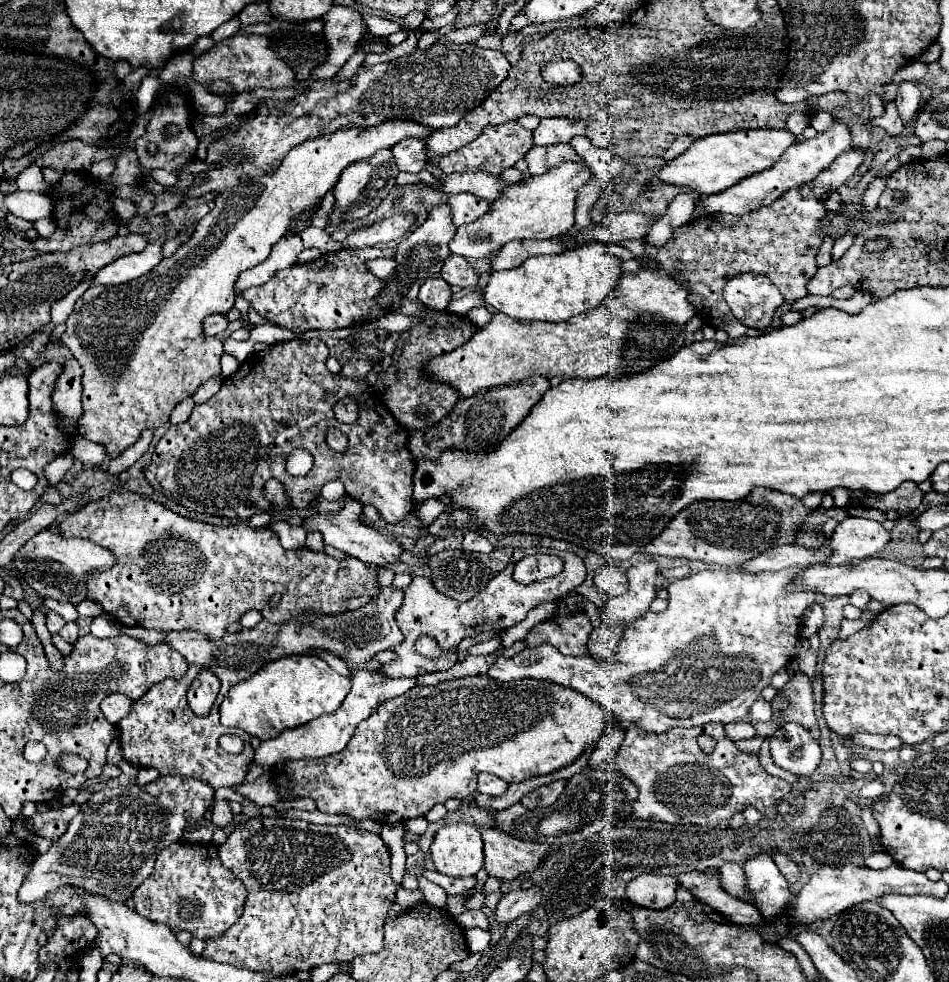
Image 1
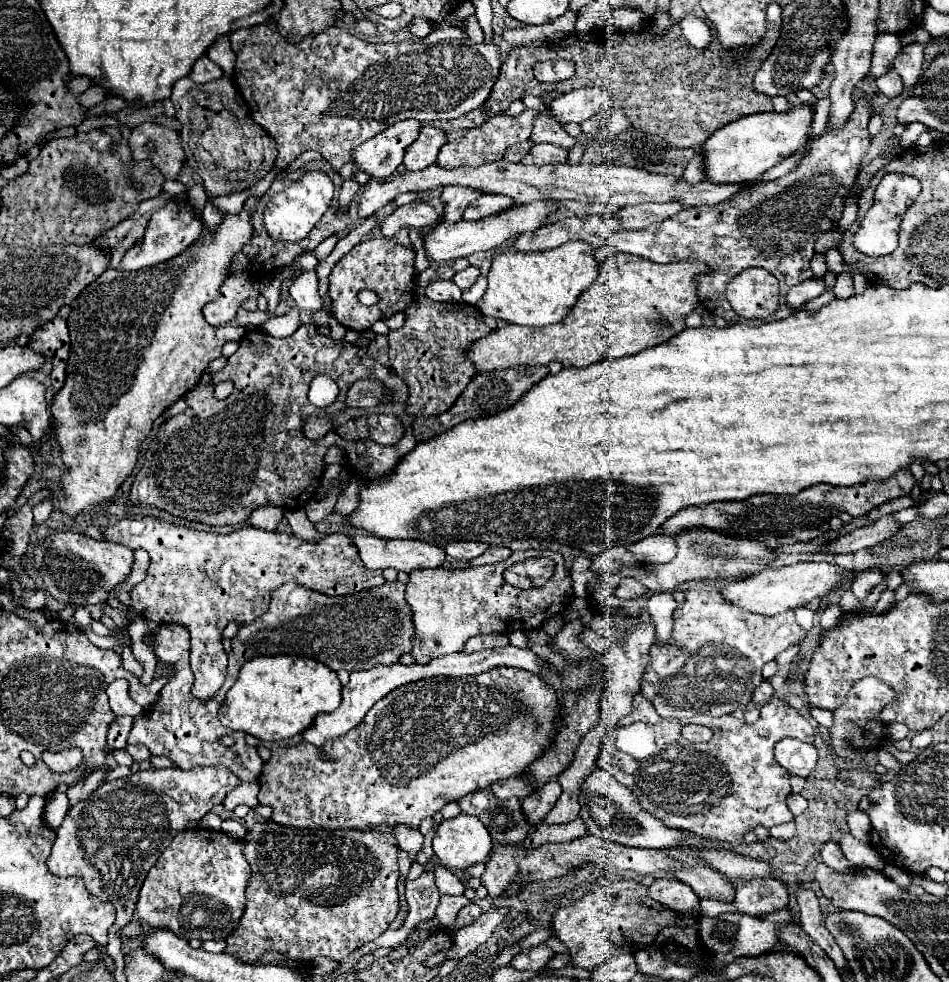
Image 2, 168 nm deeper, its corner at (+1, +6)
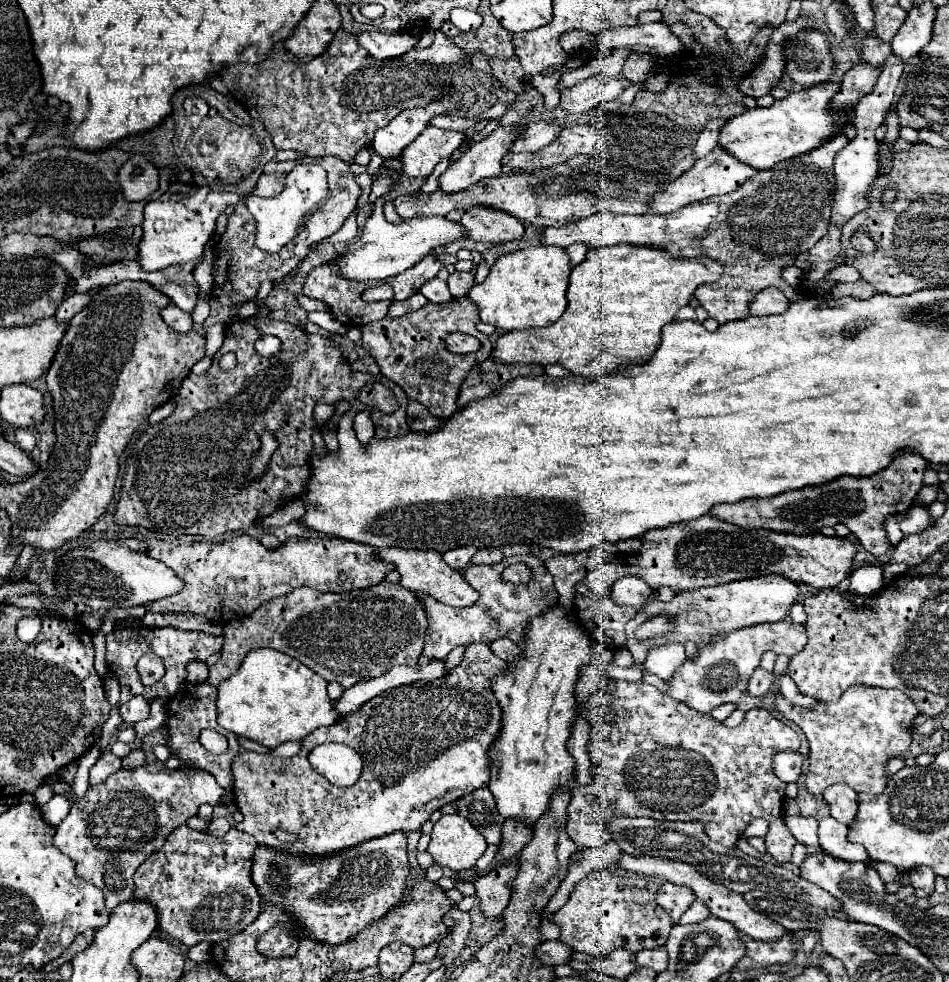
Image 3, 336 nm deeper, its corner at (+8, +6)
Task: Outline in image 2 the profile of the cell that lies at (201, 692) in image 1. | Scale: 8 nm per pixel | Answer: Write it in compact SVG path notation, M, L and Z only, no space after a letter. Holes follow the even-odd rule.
M140 516L140 518L122 518L114 526L102 528L102 538L116 544L124 544L130 550L144 548L150 554L152 564L148 568L148 576L130 590L130 602L134 614L154 622L178 622L190 630L190 638L194 646L190 650L190 666L194 672L194 686L190 692L200 702L212 700L212 696L220 690L220 684L224 684L228 660L222 648L222 630L226 628L226 624L232 620L252 622L258 616L262 616L268 610L270 596L278 586L286 582L296 582L304 588L316 590L326 596L348 596L384 584L382 572L368 570L362 564L356 546L346 534L328 534L324 536L324 540L314 544L314 542L304 542L294 534L288 536L286 532L278 532L278 530L270 532L270 530L254 528L250 524L242 526L232 534L212 534L212 532L192 530L182 524L164 522L160 518Z

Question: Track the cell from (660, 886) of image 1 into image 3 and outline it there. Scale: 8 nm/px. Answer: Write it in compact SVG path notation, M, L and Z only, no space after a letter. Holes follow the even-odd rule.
M665 882L657 892L657 904L661 904L673 918L673 924L679 924L679 916L691 906L695 894L687 886Z

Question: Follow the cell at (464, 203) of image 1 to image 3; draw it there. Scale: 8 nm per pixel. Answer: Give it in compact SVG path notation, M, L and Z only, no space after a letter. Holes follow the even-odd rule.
M471 208L463 214L461 226L465 228L465 238L473 242L509 242L521 240L525 226L515 216L497 212L493 208Z

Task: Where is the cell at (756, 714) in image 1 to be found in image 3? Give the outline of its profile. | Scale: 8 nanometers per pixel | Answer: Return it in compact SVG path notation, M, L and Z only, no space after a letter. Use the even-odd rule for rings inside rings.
M757 668L757 670L753 672L753 676L751 676L751 680L749 680L749 688L747 688L749 696L753 696L753 698L765 696L765 694L771 690L773 680L775 680L775 676L773 676L771 672L767 672L767 670L763 670L763 668Z

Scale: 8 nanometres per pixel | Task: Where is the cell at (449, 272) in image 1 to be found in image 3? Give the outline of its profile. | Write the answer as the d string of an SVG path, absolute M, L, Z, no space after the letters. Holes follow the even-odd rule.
M455 270L453 274L449 274L447 284L449 284L449 290L451 290L453 298L467 296L469 290L475 286L475 282L473 282L473 274L471 274L471 272L457 272L457 270Z

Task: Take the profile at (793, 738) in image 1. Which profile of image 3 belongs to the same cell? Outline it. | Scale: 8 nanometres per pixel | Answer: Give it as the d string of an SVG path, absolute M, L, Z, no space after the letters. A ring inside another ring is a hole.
M781 752L773 758L773 772L779 776L779 780L797 782L797 778L803 772L803 756L799 752Z

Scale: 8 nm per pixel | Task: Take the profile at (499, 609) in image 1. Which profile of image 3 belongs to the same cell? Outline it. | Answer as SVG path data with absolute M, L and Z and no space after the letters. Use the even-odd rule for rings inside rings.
M511 556L511 558L503 558L499 564L493 566L467 566L463 572L465 580L481 594L481 598L477 600L477 604L469 606L469 608L449 608L447 604L441 604L437 600L433 600L431 596L421 596L417 594L423 604L425 610L429 612L429 632L427 632L427 640L425 640L425 648L423 648L423 656L427 658L435 658L435 660L445 660L445 656L457 648L457 646L467 646L473 642L483 642L483 644L491 644L495 638L507 636L511 638L515 644L523 644L525 638L525 628L527 628L527 620L529 616L537 616L543 614L545 610L549 610L549 606L553 606L559 600L559 594L553 586L553 578L545 572L545 566L539 558L535 556ZM511 564L527 564L533 578L527 584L511 584L503 580L503 570Z

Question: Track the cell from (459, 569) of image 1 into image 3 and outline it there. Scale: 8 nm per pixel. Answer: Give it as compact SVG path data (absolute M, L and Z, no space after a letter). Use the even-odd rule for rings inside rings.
M481 548L481 550L477 550L477 554L471 558L473 564L485 564L485 566L489 566L489 564L499 564L501 560L503 560L503 554L501 554L499 548Z

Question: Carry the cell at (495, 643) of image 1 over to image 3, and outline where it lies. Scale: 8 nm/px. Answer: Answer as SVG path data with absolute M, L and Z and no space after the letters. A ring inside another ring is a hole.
M615 664L611 666L611 678L623 678L623 680L629 680L629 682L641 682L641 670L637 670L635 666L633 668L617 668Z

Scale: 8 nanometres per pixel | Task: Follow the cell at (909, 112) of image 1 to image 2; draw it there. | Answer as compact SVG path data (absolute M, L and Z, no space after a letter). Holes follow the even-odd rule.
M910 44L900 50L894 60L894 70L900 74L904 88L914 88L922 74L924 62L924 44Z

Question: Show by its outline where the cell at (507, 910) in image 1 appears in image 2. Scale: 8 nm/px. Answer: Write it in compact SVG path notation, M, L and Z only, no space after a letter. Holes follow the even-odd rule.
M494 908L494 910L484 912L472 924L458 928L454 932L454 946L452 946L452 950L428 958L426 964L428 966L436 966L436 964L444 962L446 958L464 958L464 956L472 954L480 944L484 944L492 936L492 932L496 930L496 926L506 920L508 912L510 912L508 908Z

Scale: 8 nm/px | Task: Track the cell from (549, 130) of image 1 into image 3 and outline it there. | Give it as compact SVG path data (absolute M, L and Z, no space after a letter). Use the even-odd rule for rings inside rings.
M597 74L581 84L561 90L561 108L571 114L583 114L601 102L615 100L629 86L631 82L621 74L619 76Z

